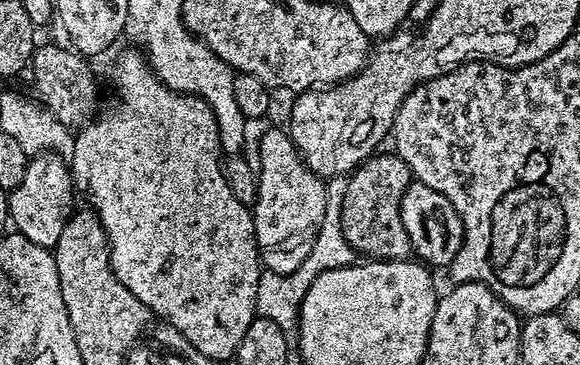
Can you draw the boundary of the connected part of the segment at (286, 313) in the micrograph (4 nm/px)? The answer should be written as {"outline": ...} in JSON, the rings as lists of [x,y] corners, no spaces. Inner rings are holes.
{"outline":[[[325,223],[320,226],[316,234],[316,237],[318,236],[317,244],[312,247],[309,256],[300,263],[295,272],[289,275],[275,275],[267,271],[262,274],[256,291],[256,311],[260,318],[277,324],[286,331],[292,330],[299,319],[301,301],[306,295],[306,290],[313,284],[315,277],[322,271],[344,266],[350,262],[349,244],[340,228],[336,224],[329,224]]]}

